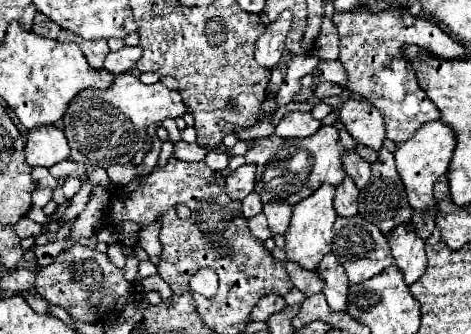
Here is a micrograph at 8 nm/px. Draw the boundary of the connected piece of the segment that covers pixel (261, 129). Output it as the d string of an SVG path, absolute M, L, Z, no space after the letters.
M260 120L256 122L254 126L250 128L236 128L234 130L238 134L240 140L256 140L256 138L264 138L264 136L270 136L272 134L272 122L270 120Z

